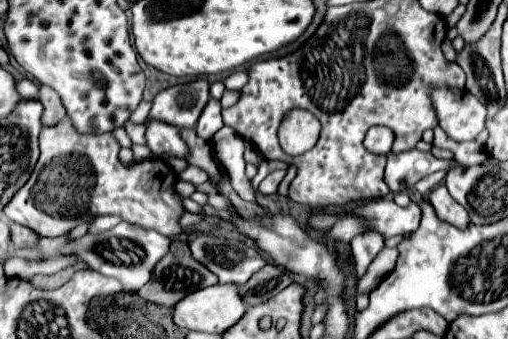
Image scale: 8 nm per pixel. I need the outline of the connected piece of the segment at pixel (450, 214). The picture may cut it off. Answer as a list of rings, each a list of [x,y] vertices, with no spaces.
[[[439,184],[437,188],[431,190],[429,204],[435,208],[435,214],[441,220],[445,220],[457,228],[465,228],[465,224],[469,224],[469,216],[465,212],[465,208],[449,196],[445,184]]]

